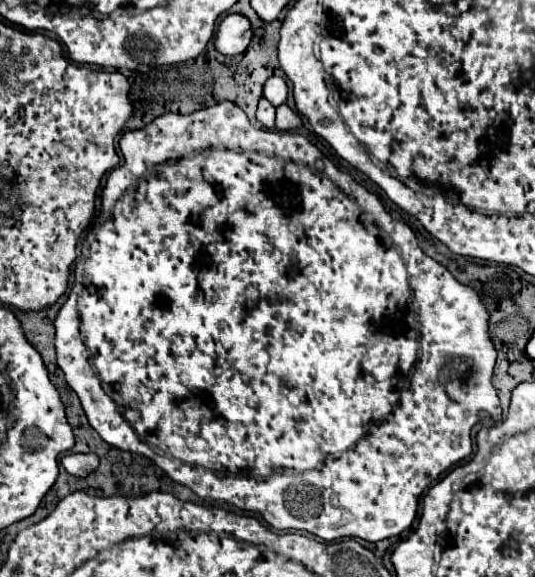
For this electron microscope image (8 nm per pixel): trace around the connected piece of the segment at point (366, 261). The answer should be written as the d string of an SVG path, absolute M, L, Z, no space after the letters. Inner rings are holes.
M221 101L221 103L217 103L217 105L213 105L213 107L205 107L205 109L199 109L199 111L195 111L195 113L191 113L191 115L179 115L179 113L163 113L163 115L159 115L159 117L157 117L157 119L153 119L153 121L151 121L151 123L149 123L149 125L145 125L145 127L141 127L141 129L135 129L135 131L127 131L127 133L125 133L125 135L123 135L123 137L121 137L121 141L119 141L119 149L121 149L121 153L123 153L123 159L125 159L125 161L123 161L123 165L121 165L121 167L115 167L115 169L113 169L113 171L111 171L111 173L109 173L109 177L107 177L107 183L105 183L105 187L103 187L103 191L101 191L101 203L113 203L113 209L111 209L111 215L109 215L109 219L107 219L107 221L103 221L103 223L101 223L101 225L99 225L99 227L97 227L97 231L95 231L95 239L93 239L93 243L91 243L91 245L89 245L89 251L87 251L87 259L85 259L85 265L83 265L83 271L81 271L81 277L77 277L77 279L75 279L75 283L73 283L73 287L71 287L71 293L69 293L69 299L67 299L67 301L65 301L65 303L63 303L63 307L61 307L61 309L59 309L59 313L57 313L57 317L55 317L55 321L53 321L53 325L55 325L55 351L57 351L57 365L59 365L59 369L61 369L61 371L63 371L63 377L65 377L65 383L67 383L67 385L69 385L69 387L71 387L71 389L73 389L73 391L75 391L75 393L77 393L77 397L79 397L79 401L81 401L81 407L83 407L83 411L85 411L85 415L87 415L87 419L89 419L89 425L91 425L91 427L93 427L93 429L95 429L95 431L97 431L97 433L99 433L99 435L101 435L101 439L103 439L103 441L105 441L105 443L109 443L109 445L111 445L111 447L117 447L117 449L121 449L121 451L131 451L131 453L137 453L137 455L143 455L143 457L147 457L147 459L149 459L149 461L151 461L151 463L153 463L153 465L157 465L157 467L161 467L161 469L163 469L163 471L165 471L165 473L167 473L167 475L169 475L169 477L171 477L171 479L173 479L173 481L175 481L175 483L179 483L179 485L185 485L185 487L189 487L189 489L191 489L191 491L193 491L193 493L195 493L195 495L197 495L197 497L201 497L201 499L213 499L213 501L227 501L227 503L233 503L233 505L235 505L235 507L239 507L239 509L241 509L241 511L251 511L251 513L255 513L255 515L259 515L259 517L261 517L261 519L265 519L265 521L267 521L267 523L269 523L269 525L271 525L271 527L273 527L273 529L277 529L277 531L307 531L307 533L313 533L313 535L317 535L317 537L319 537L319 539L323 539L323 541L327 541L327 543L331 543L331 541L337 541L337 539L343 539L343 537L355 537L355 539L365 539L365 541L371 541L371 543L375 543L375 541L381 541L381 539L387 539L387 537L393 537L393 535L399 535L399 533L403 533L403 531L405 531L405 529L407 529L407 527L409 527L409 525L411 525L411 523L413 523L413 519L415 519L415 515L417 515L417 507L419 507L419 497L421 497L421 493L423 493L423 491L425 491L425 489L427 489L427 487L429 487L429 485L431 485L431 483L433 483L433 481L435 481L435 479L437 479L437 477L439 477L439 475L441 475L441 473L445 473L445 471L447 471L447 469L449 469L449 467L451 467L451 465L455 465L455 463L459 463L459 461L461 461L461 459L465 459L465 457L469 457L469 455L471 455L471 451L473 451L473 449L471 449L471 447L473 447L473 443L471 443L471 429L473 429L473 427L475 427L475 425L477 425L477 423L479 423L479 421L481 421L481 419L497 419L497 421L499 421L499 419L501 419L501 403L499 403L499 397L497 397L497 391L495 391L495 387L493 387L493 385L491 385L491 377L493 377L493 367L495 367L495 357L497 357L497 351L495 351L495 347L493 347L493 341L491 341L491 339L487 339L487 341L483 341L483 345L479 345L479 343L477 343L477 341L481 341L481 339L483 339L483 337L485 337L485 333L489 333L489 311L487 311L487 307L485 307L485 305L483 305L483 301L481 301L481 299L479 299L479 295L477 295L477 293L475 293L475 289L473 289L473 287L469 287L469 285L463 285L463 283L459 283L459 281L457 281L457 279L455 279L455 277L453 277L453 275L451 275L451 273L449 273L449 271L447 271L447 269L445 269L445 267L443 267L443 265L439 265L439 263L437 263L437 261L435 261L435 259L431 259L431 257L427 257L427 255L425 255L425 253L423 253L423 251L422 251L422 249L421 249L421 247L419 247L419 243L417 243L417 237L415 237L415 233L413 233L413 230L412 230L412 228L411 228L411 227L409 227L409 225L407 225L407 223L405 223L405 221L397 221L397 219L393 219L393 217L391 217L391 215L389 215L389 213L387 213L387 211L385 211L385 209L383 209L383 205L381 205L381 201L379 201L379 199L377 199L377 195L373 195L373 193L369 193L369 191L367 191L367 189L363 189L363 187L361 187L361 185L357 185L357 183L355 183L355 181L353 181L353 177L351 177L351 175L349 175L349 173L343 173L343 171L339 171L339 169L337 169L337 167L335 167L335 165L333 165L333 163L331 163L331 161L329 161L329 159L327 159L327 157L323 157L323 153L321 153L321 151L319 151L319 149L317 149L317 147L315 147L315 145L313 145L313 143L311 143L311 141L307 141L307 139L305 139L305 137L303 137L303 135L289 135L289 133L283 133L283 135L281 135L281 133L273 133L273 131L265 131L265 129L255 129L255 127L253 127L253 125L251 125L251 123L249 123L249 117L247 117L247 115L245 115L245 111L243 111L243 109L239 109L239 107L237 107L237 105L235 105L235 103L231 103L231 101ZM411 289L413 289L413 293L415 293L415 299L417 299L417 305L419 305L419 311L417 311L417 313L415 313L415 305L413 305L413 295L411 295ZM419 325L423 325L423 337L421 337L421 355L419 355L419 359L417 359L417 363L415 363L415 357L417 357L417 351L419 351ZM445 359L449 359L449 361L447 361L447 363L451 363L451 361L455 361L455 359L457 359L457 361L459 361L459 359L461 359L461 361L463 361L463 363L465 363L465 365L467 365L467 367L465 367L465 373L461 373L461 375L459 375L459 377L457 377L457 375L455 375L455 371L451 371L451 373L453 373L453 375L451 375L451 381L447 381L447 385L445 385L445 383L439 383L439 373L441 373L441 369L443 369L443 365L445 365ZM407 377L409 377L409 395L407 395L407 397L401 397L401 401L399 401L399 393L403 393L403 389L407 389ZM305 471L313 471L313 485L309 485L309 483L303 483L303 479L305 479L305 477L303 477L303 475L297 475L297 473L305 473Z

